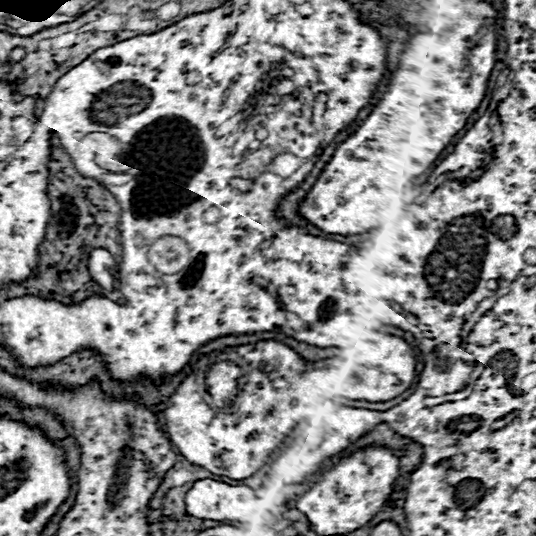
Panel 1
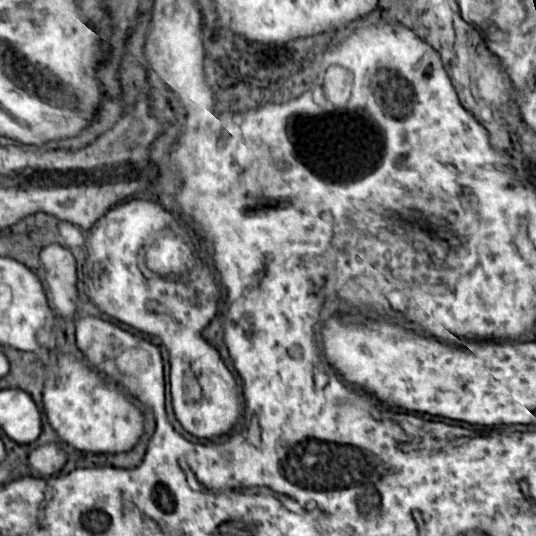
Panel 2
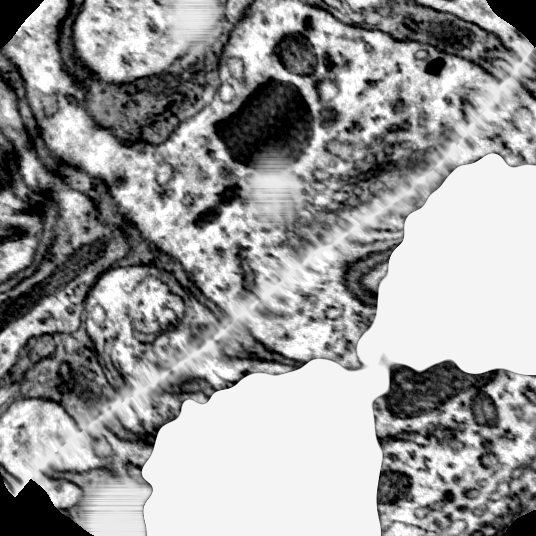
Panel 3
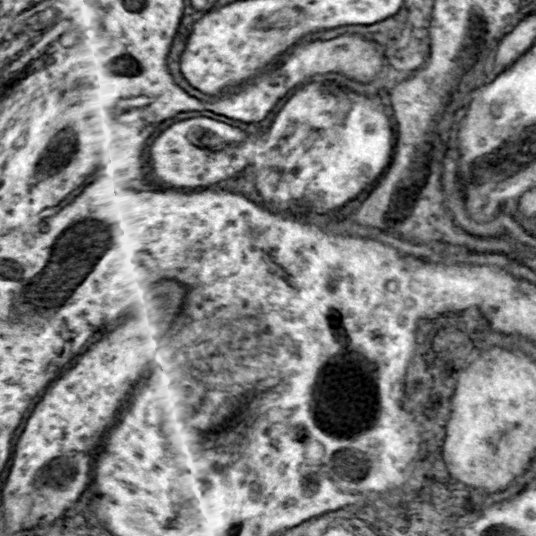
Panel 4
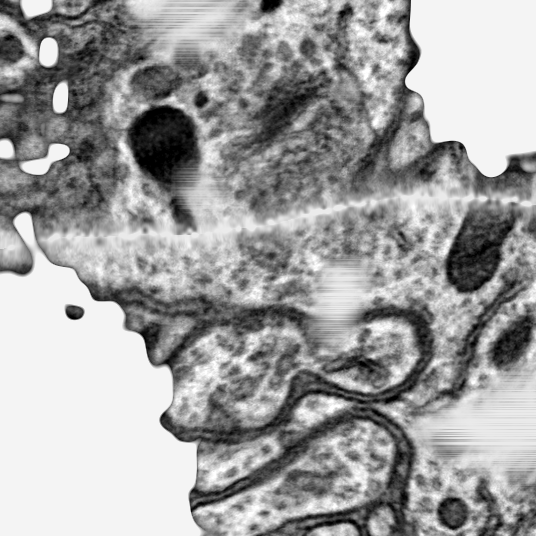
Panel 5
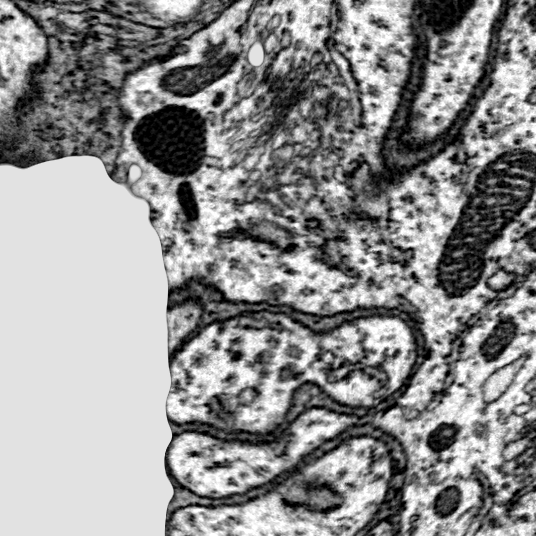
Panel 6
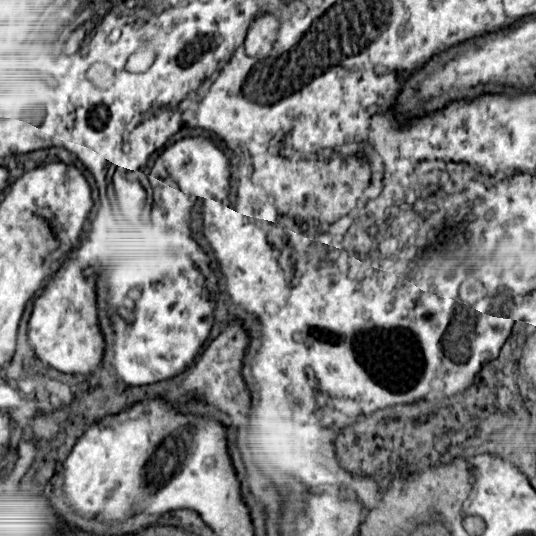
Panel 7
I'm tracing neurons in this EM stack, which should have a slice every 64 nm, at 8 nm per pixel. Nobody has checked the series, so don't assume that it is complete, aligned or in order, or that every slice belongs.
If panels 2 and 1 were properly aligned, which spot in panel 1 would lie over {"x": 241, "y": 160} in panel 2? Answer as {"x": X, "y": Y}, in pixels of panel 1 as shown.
{"x": 148, "y": 282}

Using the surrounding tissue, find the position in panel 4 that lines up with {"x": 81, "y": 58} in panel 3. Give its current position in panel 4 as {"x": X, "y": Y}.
{"x": 524, "y": 341}

